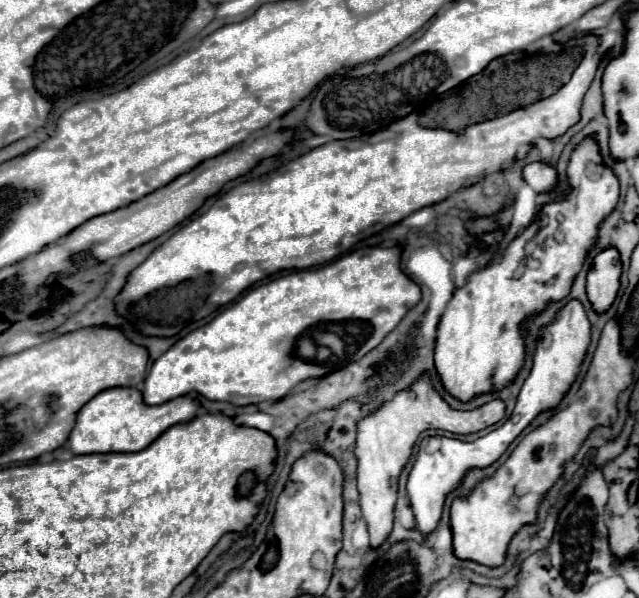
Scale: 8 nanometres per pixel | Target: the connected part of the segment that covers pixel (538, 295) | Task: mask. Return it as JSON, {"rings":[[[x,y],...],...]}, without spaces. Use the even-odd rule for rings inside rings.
{"rings":[[[587,137],[577,145],[567,173],[571,181],[569,197],[565,201],[545,205],[541,211],[543,221],[537,225],[535,233],[529,233],[527,229],[523,235],[509,243],[499,261],[475,271],[465,287],[453,293],[445,313],[441,315],[435,341],[435,369],[445,391],[461,403],[467,403],[483,393],[501,391],[513,383],[525,363],[525,331],[521,329],[521,323],[533,315],[543,313],[551,301],[561,301],[571,293],[571,285],[581,271],[587,253],[595,247],[601,223],[617,205],[619,181],[611,169],[603,165],[595,139]]]}

